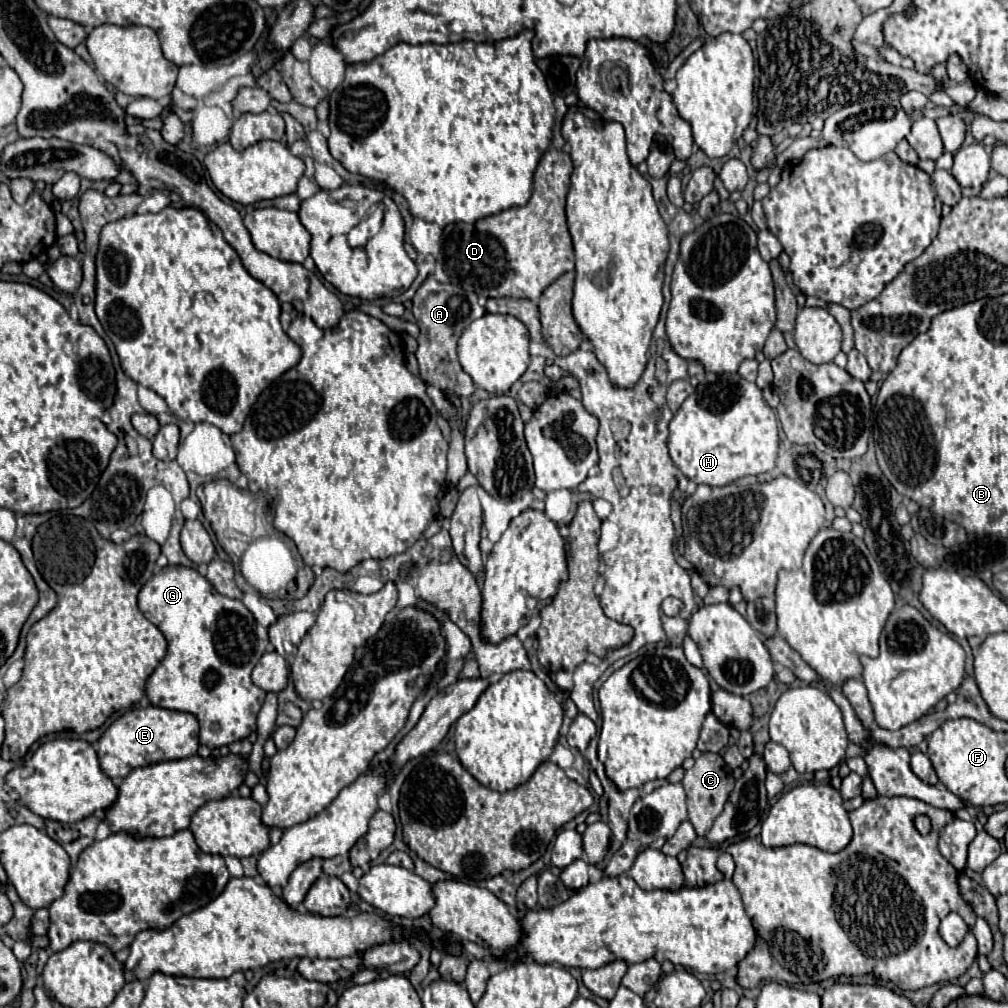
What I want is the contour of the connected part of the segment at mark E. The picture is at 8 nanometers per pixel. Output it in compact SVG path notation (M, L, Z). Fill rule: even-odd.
M146 707L146 709L130 709L122 717L118 717L98 739L98 761L102 771L118 781L124 779L132 769L160 763L186 759L196 755L198 751L198 721L190 713L170 711L162 707Z

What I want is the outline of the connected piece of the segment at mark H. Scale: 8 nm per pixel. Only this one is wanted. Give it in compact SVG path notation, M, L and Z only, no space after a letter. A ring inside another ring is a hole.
M706 373L698 383L696 391L682 403L676 415L670 421L670 437L668 449L674 465L694 483L710 485L710 487L724 487L734 483L746 475L760 475L774 469L776 453L778 453L778 423L774 409L762 397L762 391L744 379L738 373L724 373L712 375Z

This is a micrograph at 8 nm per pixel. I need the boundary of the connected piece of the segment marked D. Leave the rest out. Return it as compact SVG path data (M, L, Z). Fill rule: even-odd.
M550 147L534 173L534 191L524 207L480 219L472 225L444 227L444 273L452 285L468 287L482 297L514 297L538 301L542 291L566 271L574 271L572 239L566 227L566 193L570 189L572 159Z

